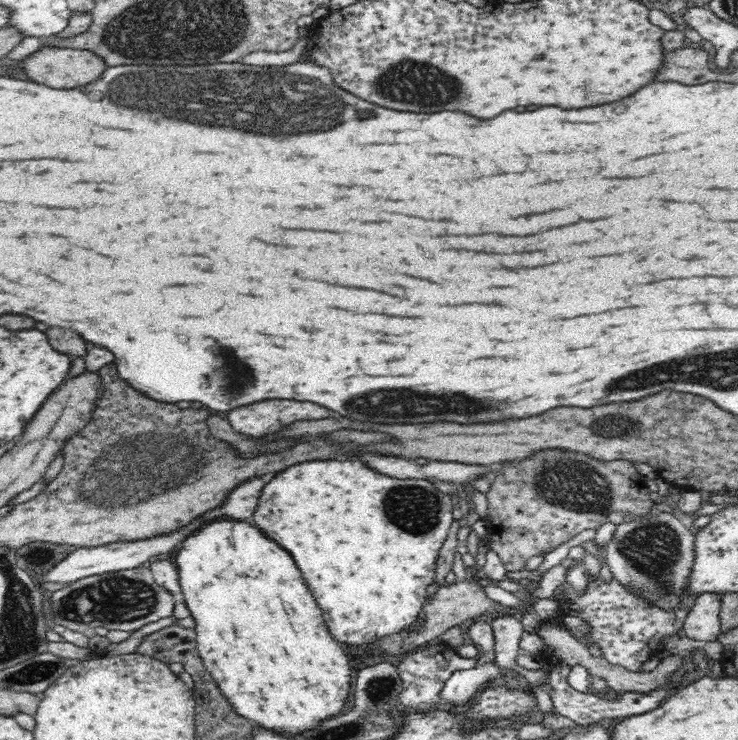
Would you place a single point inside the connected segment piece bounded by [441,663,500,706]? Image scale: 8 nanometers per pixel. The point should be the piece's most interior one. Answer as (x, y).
(463, 684)

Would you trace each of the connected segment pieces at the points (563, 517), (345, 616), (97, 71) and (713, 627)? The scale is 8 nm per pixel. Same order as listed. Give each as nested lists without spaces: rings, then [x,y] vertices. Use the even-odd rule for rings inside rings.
[[[562,448],[535,450],[527,457],[487,465],[491,485],[485,493],[488,509],[484,516],[487,529],[486,545],[494,551],[506,571],[521,570],[522,563],[532,556],[545,555],[582,530],[597,529],[605,523],[620,524],[647,516],[654,511],[644,485],[646,477],[634,467],[634,462],[616,459],[598,460],[581,452]]]
[[[308,460],[300,462],[294,466],[282,469],[263,486],[260,498],[251,521],[260,529],[264,530],[270,538],[274,538],[280,546],[284,546],[296,560],[298,568],[302,570],[308,586],[319,607],[322,608],[323,616],[332,636],[342,644],[368,644],[376,637],[382,635],[390,636],[396,634],[404,628],[408,628],[412,623],[418,621],[422,603],[425,601],[426,587],[436,576],[436,562],[439,558],[439,551],[448,538],[448,530],[452,524],[452,511],[455,506],[448,494],[443,494],[428,479],[422,478],[392,478],[386,474],[380,474],[372,470],[370,466],[364,466],[358,460],[342,460],[342,462],[330,462],[330,460]]]
[[[41,46],[39,50],[24,62],[34,82],[68,90],[98,80],[106,70],[104,59],[90,50],[50,46]]]
[[[700,594],[689,609],[683,630],[688,640],[708,642],[717,640],[720,635],[719,610],[722,594]]]

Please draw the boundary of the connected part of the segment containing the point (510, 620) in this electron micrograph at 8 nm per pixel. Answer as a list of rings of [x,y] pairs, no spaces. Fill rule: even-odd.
[[[506,613],[489,620],[489,624],[493,634],[493,656],[497,664],[517,671],[519,667],[515,664],[515,658],[520,655],[521,649],[518,643],[524,632],[519,617]]]

